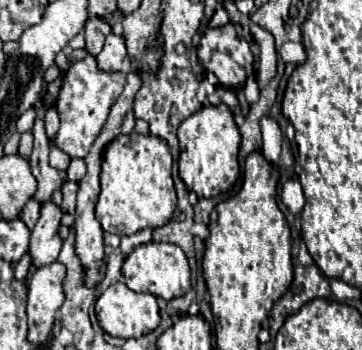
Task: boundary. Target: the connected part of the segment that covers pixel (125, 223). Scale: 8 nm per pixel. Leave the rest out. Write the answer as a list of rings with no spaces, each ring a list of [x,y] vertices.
[[[138,133],[118,135],[104,153],[100,185],[102,185],[102,191],[96,203],[96,219],[100,221],[102,229],[108,233],[118,231],[120,236],[124,236],[142,231],[146,227],[156,229],[158,225],[166,225],[166,221],[170,221],[176,209],[176,189],[172,183],[172,155],[168,151],[166,141],[154,135],[138,135]]]

